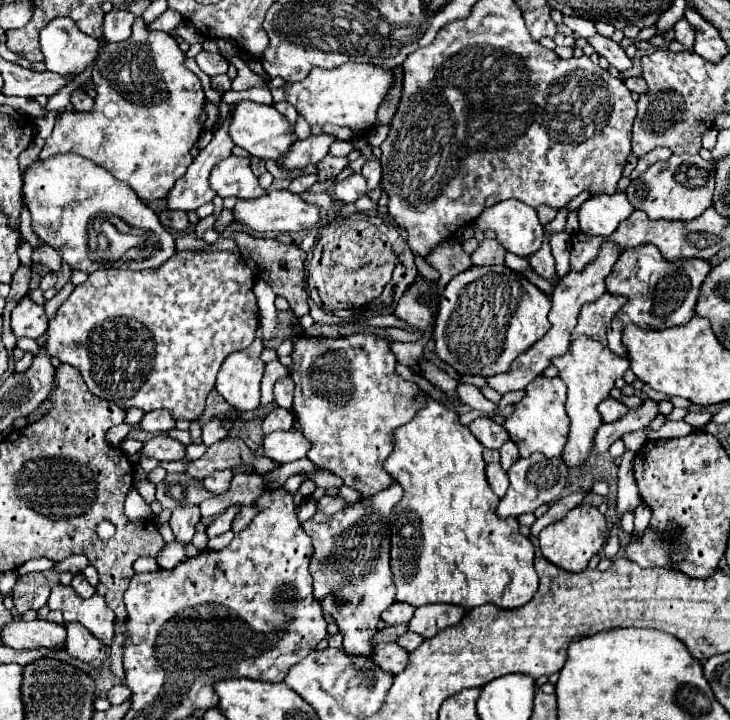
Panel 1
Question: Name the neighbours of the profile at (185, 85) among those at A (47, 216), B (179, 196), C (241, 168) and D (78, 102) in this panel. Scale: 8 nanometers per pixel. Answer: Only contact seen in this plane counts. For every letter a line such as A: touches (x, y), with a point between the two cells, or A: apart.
A: touches (101, 167)
B: touches (180, 177)
C: apart
D: touches (86, 111)

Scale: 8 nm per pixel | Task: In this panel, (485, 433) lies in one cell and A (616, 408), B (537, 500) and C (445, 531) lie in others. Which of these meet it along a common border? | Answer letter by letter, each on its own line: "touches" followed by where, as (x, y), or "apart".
A: apart
B: apart
C: touches (475, 437)

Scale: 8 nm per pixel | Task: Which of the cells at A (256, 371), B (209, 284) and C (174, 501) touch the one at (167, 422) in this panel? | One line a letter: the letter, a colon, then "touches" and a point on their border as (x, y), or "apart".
A: apart
B: touches (163, 408)
C: apart

